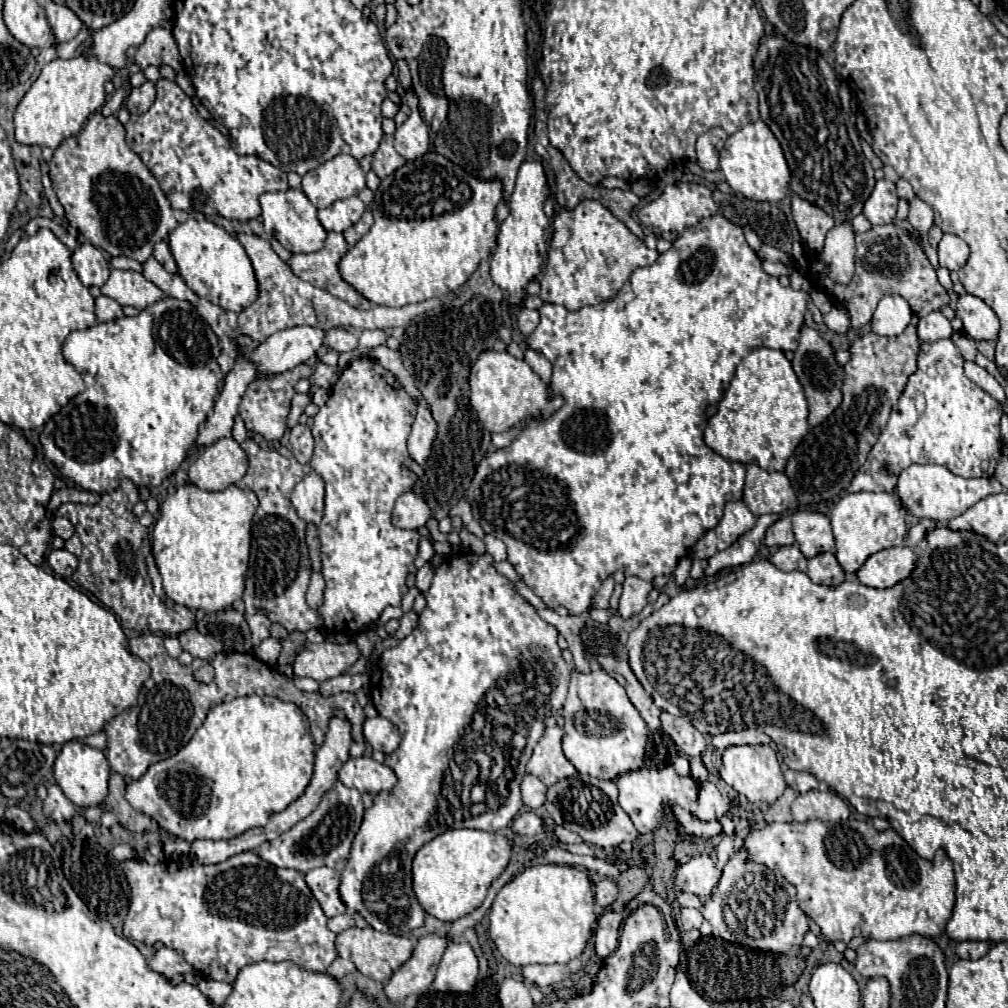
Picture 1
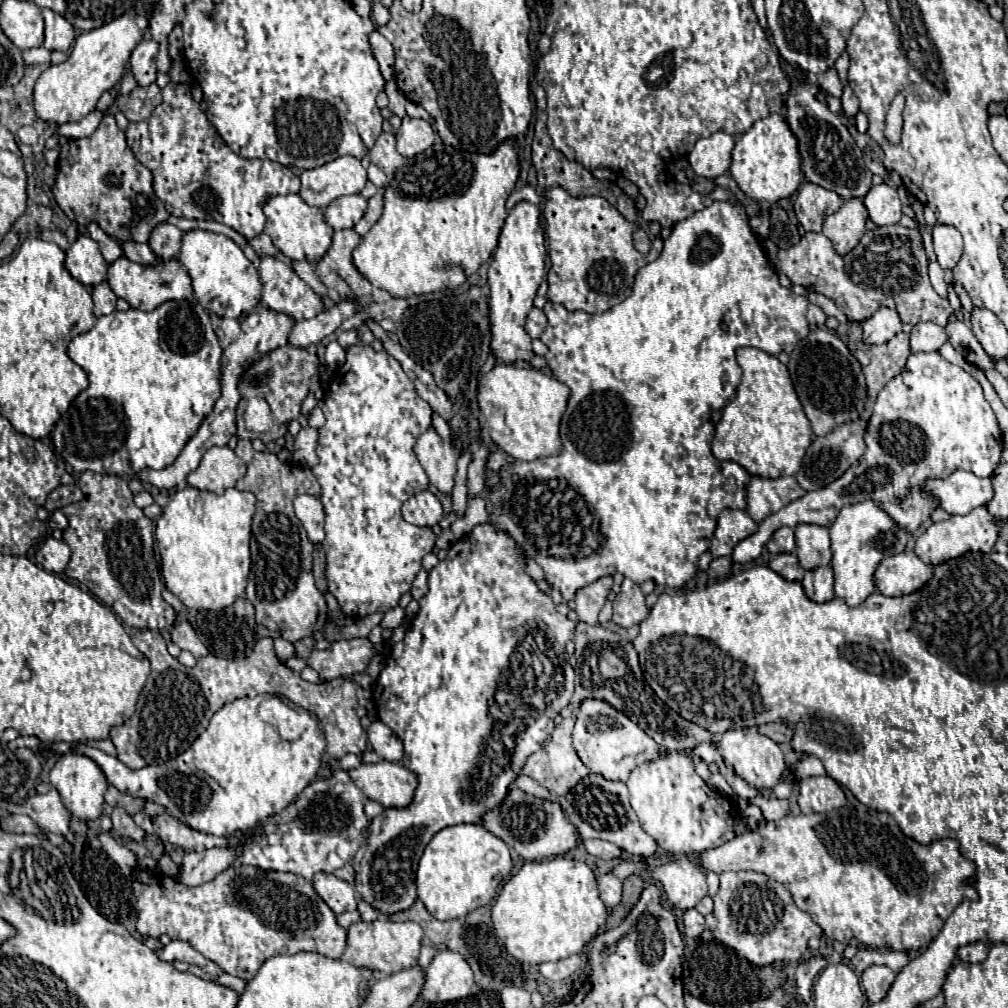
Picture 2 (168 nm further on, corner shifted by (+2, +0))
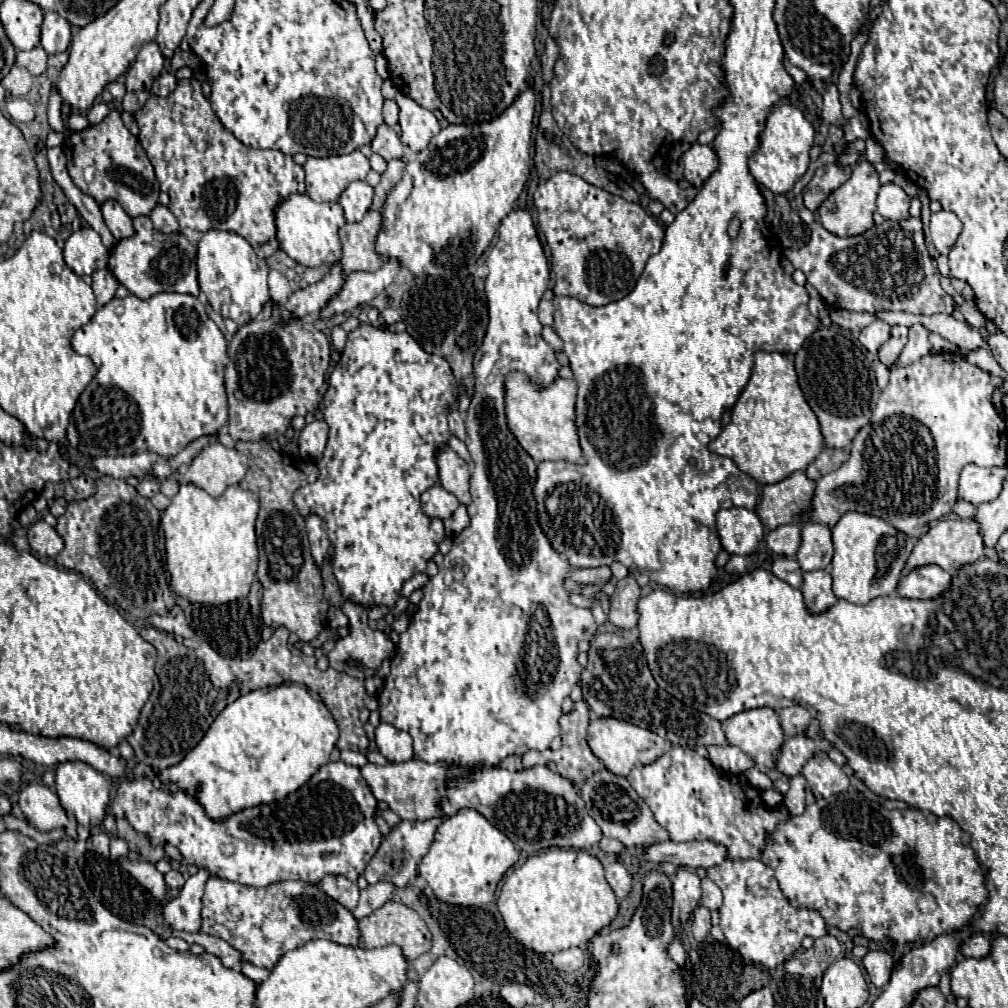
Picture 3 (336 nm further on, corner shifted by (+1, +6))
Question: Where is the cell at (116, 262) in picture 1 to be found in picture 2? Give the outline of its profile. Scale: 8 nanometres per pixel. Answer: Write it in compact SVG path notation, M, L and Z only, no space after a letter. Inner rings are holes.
M96 222L88 224L88 228L86 228L86 230L88 230L90 238L98 242L100 252L102 252L102 256L104 256L104 260L106 260L108 264L112 264L116 258L120 258L120 256L122 256L122 248L120 248L120 244L118 244L114 238L110 238L104 230L100 230L100 226L98 226Z

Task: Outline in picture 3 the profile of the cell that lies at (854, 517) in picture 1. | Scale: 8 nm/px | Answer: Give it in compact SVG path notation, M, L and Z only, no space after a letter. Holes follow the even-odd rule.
M847 512L831 530L835 546L831 576L833 592L837 598L843 598L851 604L867 604L877 596L895 592L901 570L905 568L907 558L913 550L913 538L897 532L897 528L885 520L863 512Z

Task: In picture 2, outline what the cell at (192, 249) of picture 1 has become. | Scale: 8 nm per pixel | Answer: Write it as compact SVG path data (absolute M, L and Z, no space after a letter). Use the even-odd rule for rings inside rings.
M190 230L188 234L184 234L178 258L192 278L192 288L200 306L204 306L206 310L218 316L240 318L250 314L260 302L262 294L260 276L254 264L244 256L242 248L234 240L214 232Z

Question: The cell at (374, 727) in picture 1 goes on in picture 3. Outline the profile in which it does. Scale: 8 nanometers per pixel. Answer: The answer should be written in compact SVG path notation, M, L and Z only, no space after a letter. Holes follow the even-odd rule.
M381 722L375 728L375 742L379 752L389 762L407 762L413 758L413 740L407 732L393 728L387 722Z

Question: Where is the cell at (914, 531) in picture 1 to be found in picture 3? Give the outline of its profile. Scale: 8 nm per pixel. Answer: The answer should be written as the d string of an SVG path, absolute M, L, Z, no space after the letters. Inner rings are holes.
M957 500L957 502L953 504L953 514L957 514L959 518L973 518L973 516L975 516L975 506L969 504L969 502Z

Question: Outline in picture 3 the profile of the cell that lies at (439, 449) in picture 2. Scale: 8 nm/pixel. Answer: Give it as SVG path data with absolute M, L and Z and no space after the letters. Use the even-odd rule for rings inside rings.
M447 444L437 448L437 468L439 468L439 484L457 496L457 500L463 506L471 504L469 496L469 478L471 478L471 468L467 462L463 462Z

